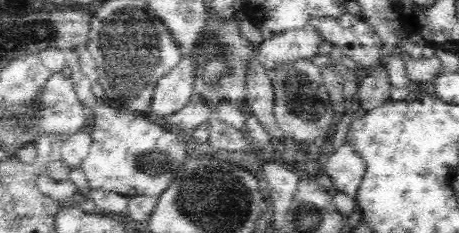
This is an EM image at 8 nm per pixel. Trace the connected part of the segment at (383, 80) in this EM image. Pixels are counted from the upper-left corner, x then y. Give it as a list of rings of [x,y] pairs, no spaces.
[[[384,66],[370,69],[369,74],[359,81],[355,100],[359,102],[362,109],[370,111],[375,107],[384,105],[391,101],[388,72]]]

